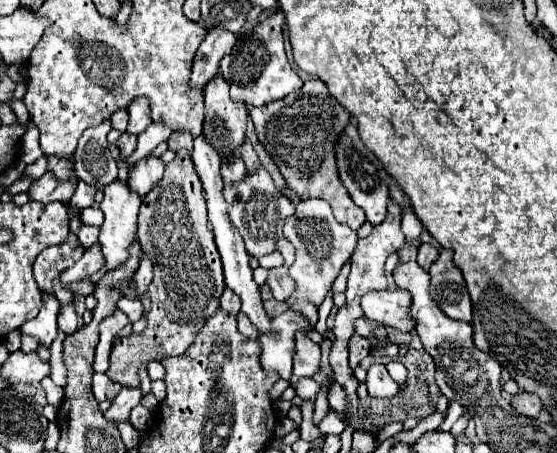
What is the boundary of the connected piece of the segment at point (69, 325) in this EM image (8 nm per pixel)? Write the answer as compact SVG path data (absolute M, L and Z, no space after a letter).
M68 303L68 305L62 305L62 307L60 307L60 313L58 313L58 327L60 327L62 331L66 331L68 335L76 333L78 321L76 321L74 303Z

